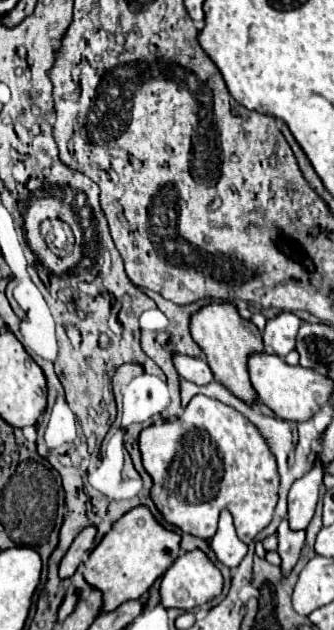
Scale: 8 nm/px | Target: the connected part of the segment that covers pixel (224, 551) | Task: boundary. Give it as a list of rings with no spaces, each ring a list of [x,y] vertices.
[[[229,511],[221,513],[219,529],[209,543],[211,543],[217,559],[227,567],[237,567],[243,561],[243,557],[247,555],[247,545],[237,537],[235,527],[233,527],[233,517]]]

